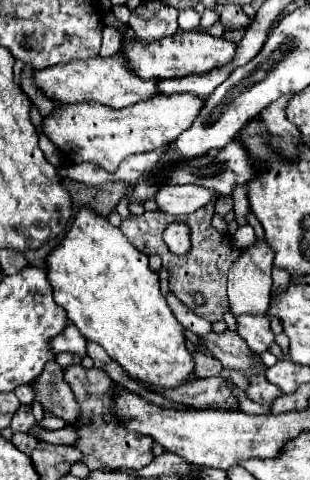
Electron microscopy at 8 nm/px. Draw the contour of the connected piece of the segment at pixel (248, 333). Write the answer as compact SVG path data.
M242 314L240 318L236 318L236 332L240 338L246 340L248 348L256 354L266 352L268 346L274 342L274 334L270 330L270 320L266 316Z

